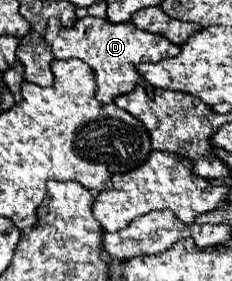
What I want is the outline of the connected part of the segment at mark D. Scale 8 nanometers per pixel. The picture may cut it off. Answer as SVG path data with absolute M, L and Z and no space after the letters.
M82 17L78 19L70 29L62 27L58 19L48 21L48 29L44 33L44 41L50 45L52 55L56 59L80 59L94 71L96 81L96 93L94 97L102 103L112 103L114 97L126 95L134 91L138 85L142 85L148 93L152 93L152 85L146 85L142 77L138 77L136 65L140 63L156 63L166 57L174 57L178 53L178 47L164 37L146 33L138 27L128 23L110 23L106 19L96 17Z

